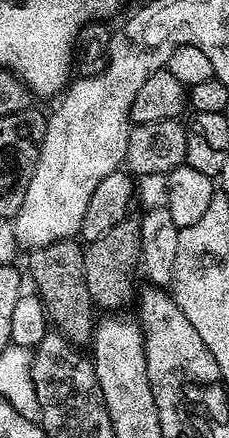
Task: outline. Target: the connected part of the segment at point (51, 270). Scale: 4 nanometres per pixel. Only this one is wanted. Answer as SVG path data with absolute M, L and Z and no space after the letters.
M72 238L58 240L30 253L31 280L35 283L34 291L46 308L46 317L70 344L76 346L90 345L97 323L97 309L89 298L89 286L85 286L83 250L84 245Z

